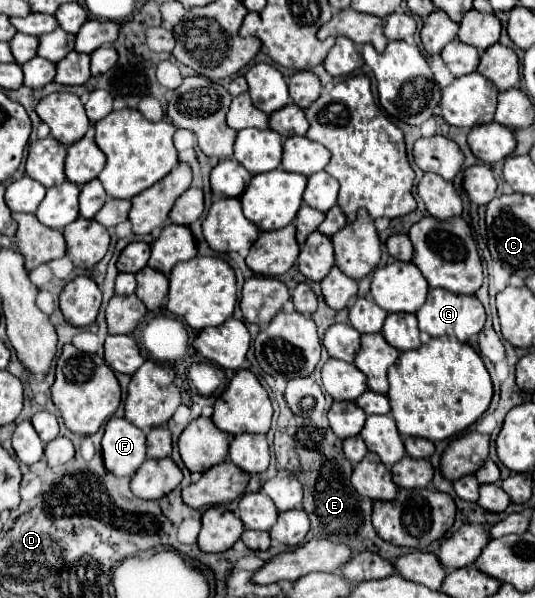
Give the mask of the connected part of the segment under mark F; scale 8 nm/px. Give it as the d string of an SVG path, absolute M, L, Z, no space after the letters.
M111 417L103 435L105 467L119 477L131 477L145 457L145 433L125 417Z

